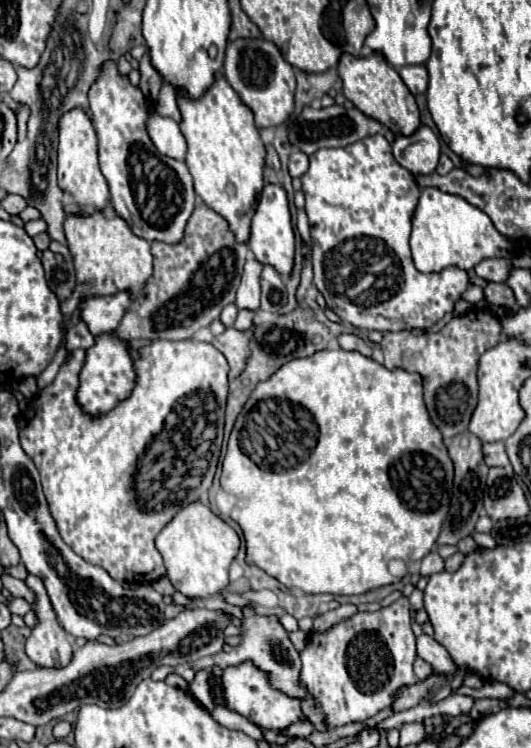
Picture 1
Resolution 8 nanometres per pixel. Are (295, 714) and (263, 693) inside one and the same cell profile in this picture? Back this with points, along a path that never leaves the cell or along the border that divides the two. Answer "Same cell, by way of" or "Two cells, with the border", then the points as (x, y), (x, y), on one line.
Same cell, by way of (271, 697)

